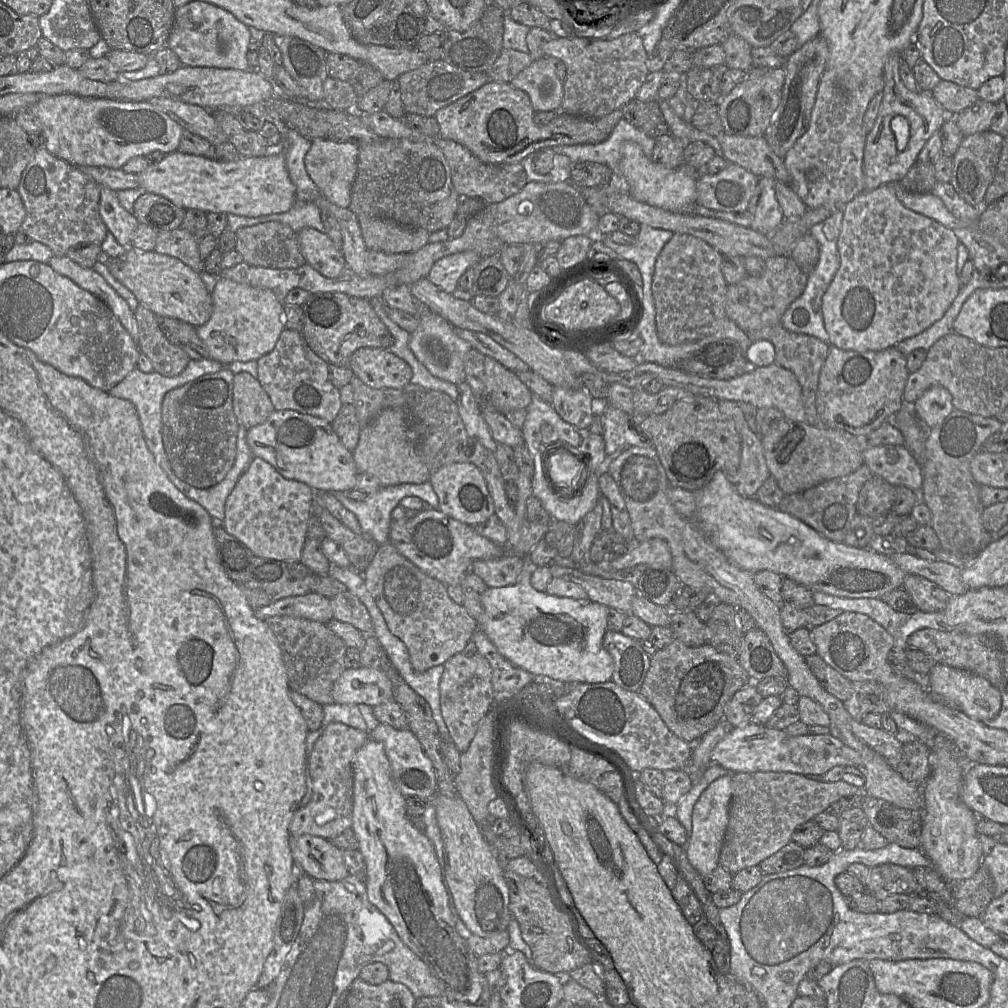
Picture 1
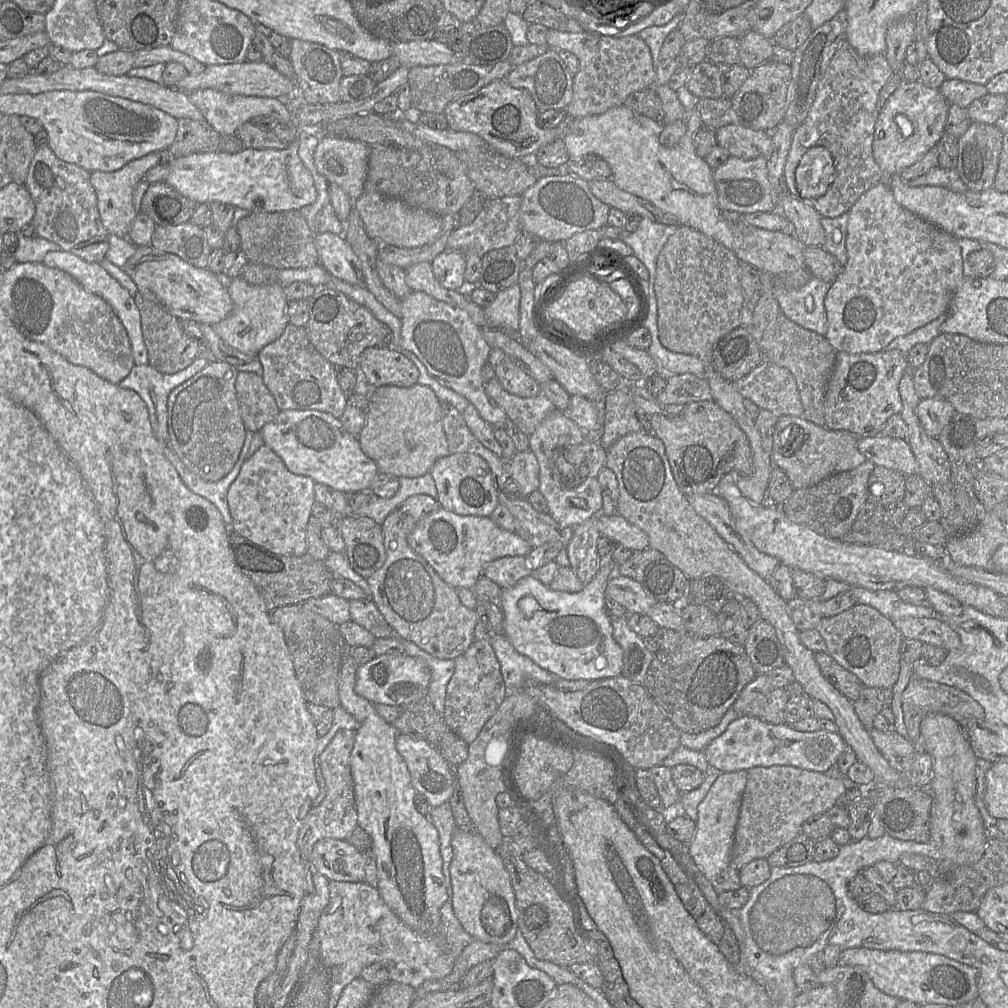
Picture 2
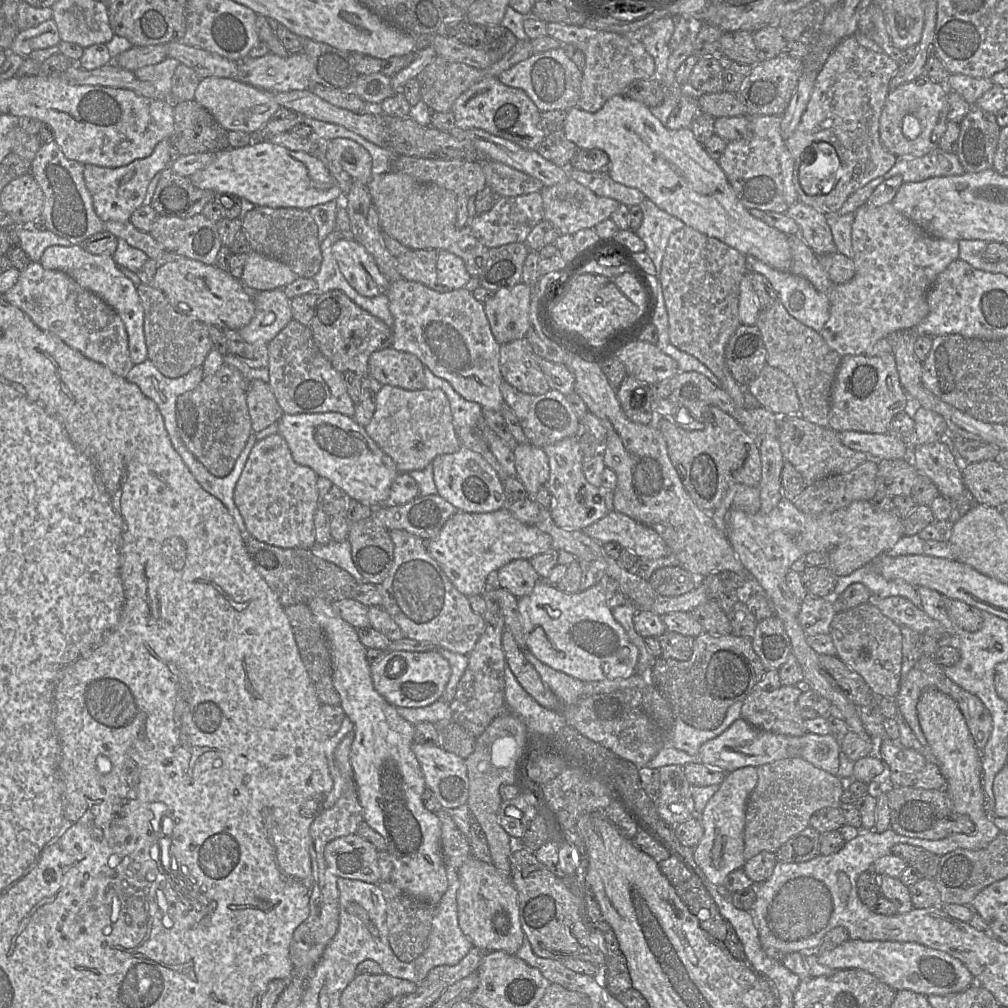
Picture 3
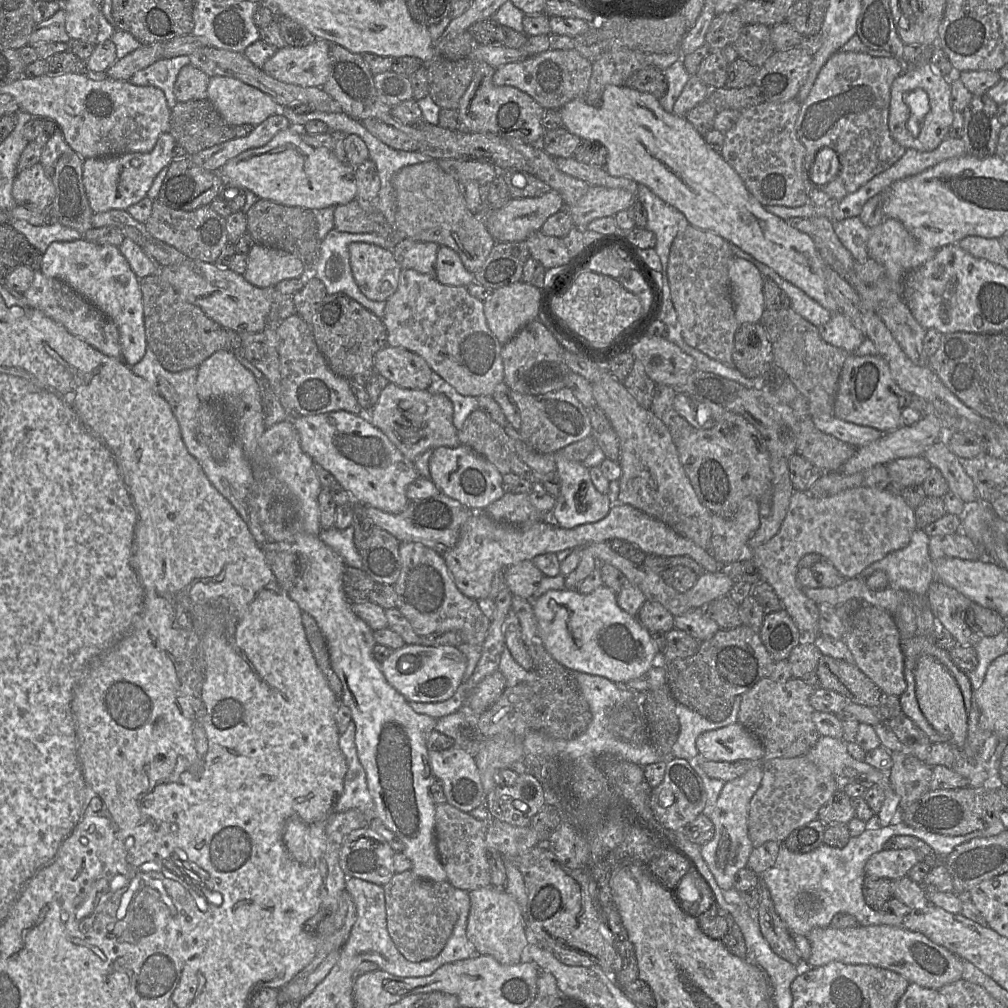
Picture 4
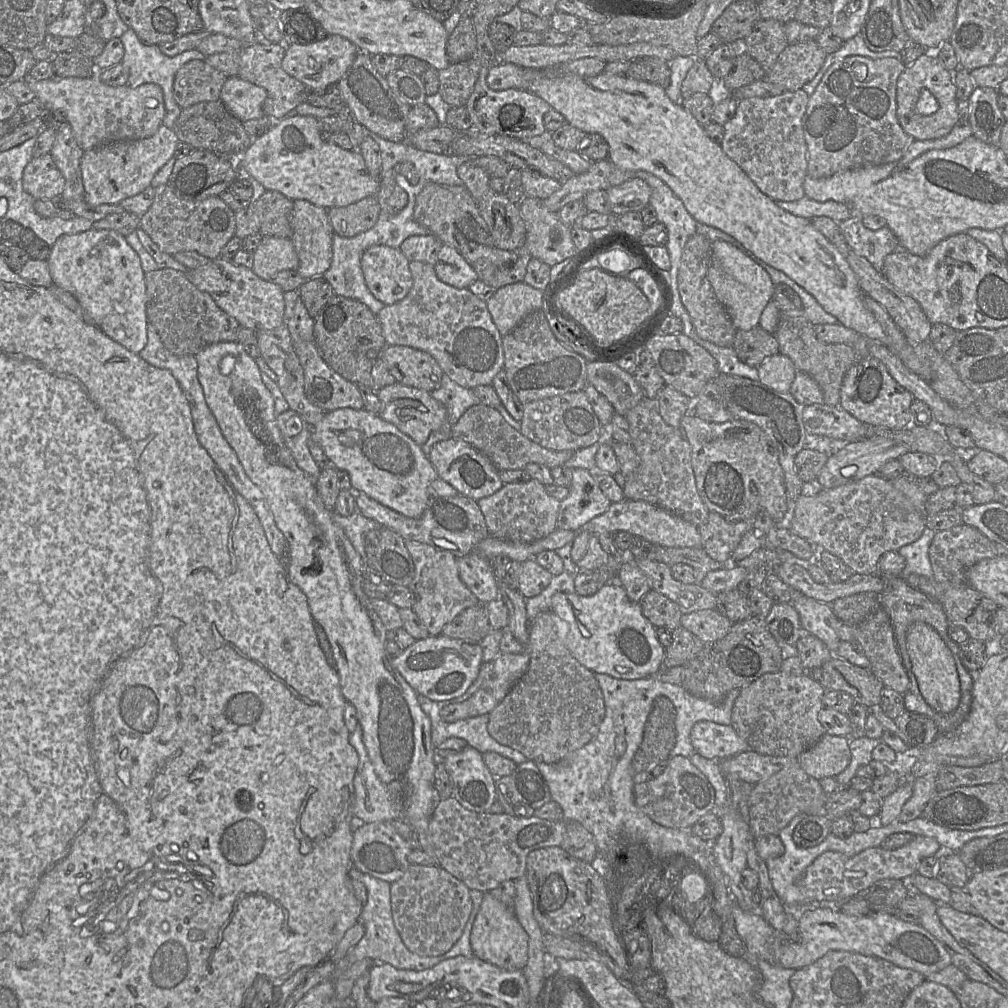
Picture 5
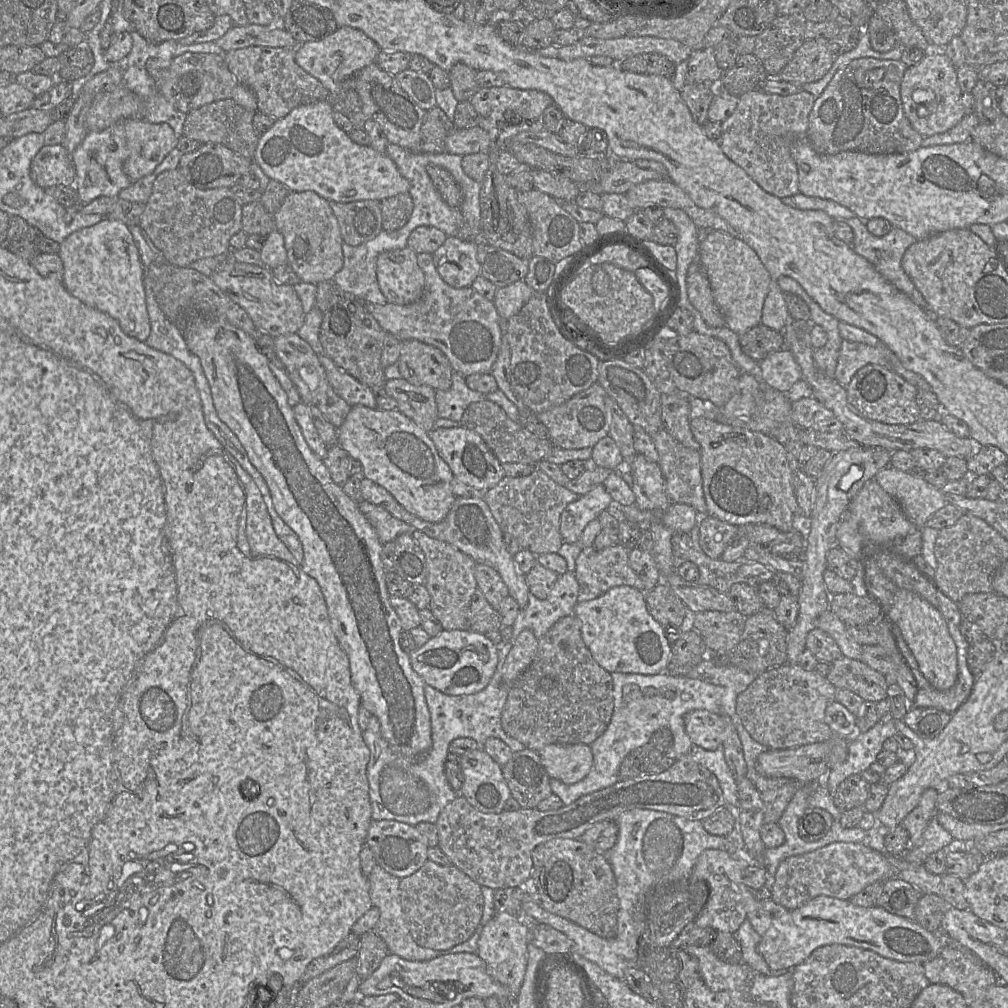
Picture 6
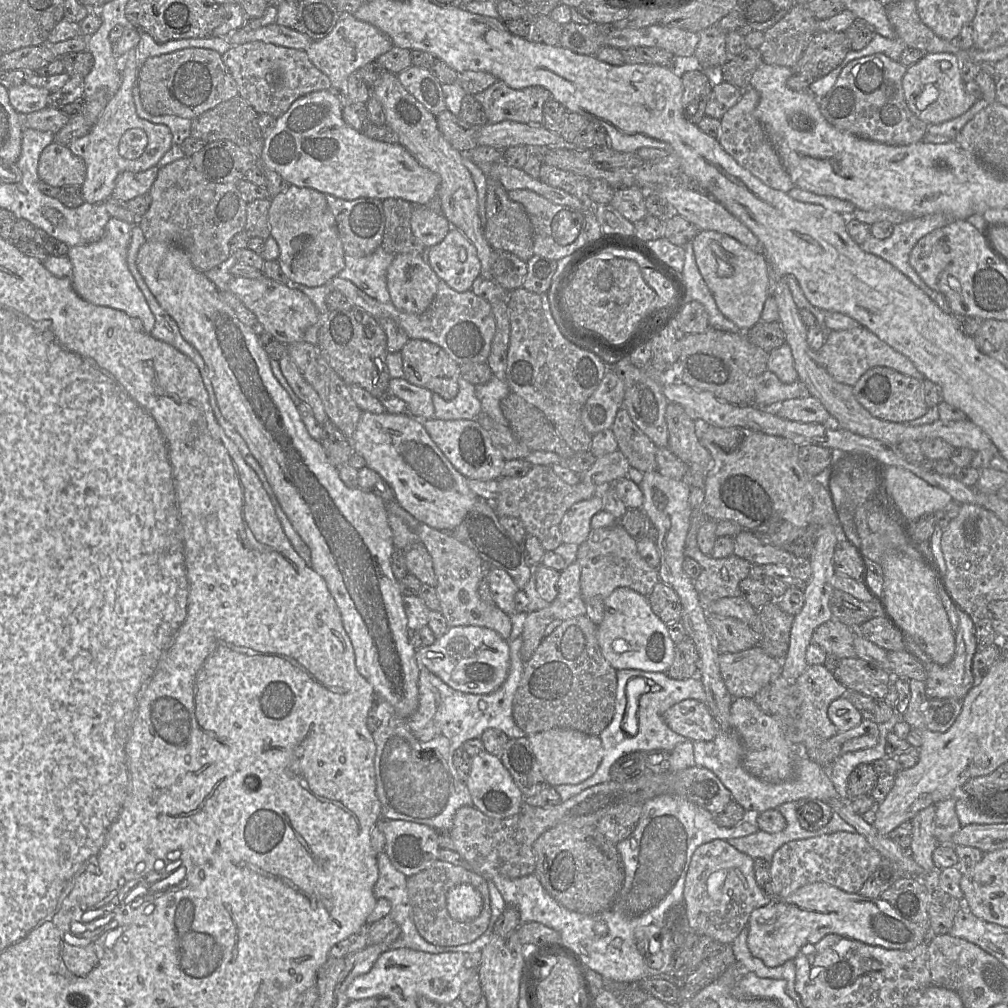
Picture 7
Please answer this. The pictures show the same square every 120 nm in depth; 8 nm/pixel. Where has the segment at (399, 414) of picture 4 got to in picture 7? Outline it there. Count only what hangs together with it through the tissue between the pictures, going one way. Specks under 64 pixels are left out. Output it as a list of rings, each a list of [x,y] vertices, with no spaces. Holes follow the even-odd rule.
[[[390,378],[388,390],[407,404],[407,413],[423,421],[434,417],[432,392],[404,378]]]

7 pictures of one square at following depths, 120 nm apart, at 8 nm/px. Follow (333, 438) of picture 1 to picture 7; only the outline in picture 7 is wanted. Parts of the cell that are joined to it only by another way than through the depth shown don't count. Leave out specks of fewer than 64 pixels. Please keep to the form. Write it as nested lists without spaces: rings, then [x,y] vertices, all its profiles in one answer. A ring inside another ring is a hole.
[[[362,411],[356,429],[350,439],[353,451],[362,456],[368,468],[377,472],[392,488],[395,500],[421,524],[443,532],[451,532],[464,520],[478,501],[469,486],[468,479],[458,472],[440,451],[424,428],[422,421],[408,413],[374,414]]]

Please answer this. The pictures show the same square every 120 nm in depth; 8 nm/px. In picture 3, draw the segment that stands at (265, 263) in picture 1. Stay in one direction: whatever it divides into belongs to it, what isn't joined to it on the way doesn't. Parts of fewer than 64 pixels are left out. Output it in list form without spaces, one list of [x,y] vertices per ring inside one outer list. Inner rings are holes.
[[[255,206],[242,220],[251,250],[287,265],[300,278],[313,278],[322,263],[318,227],[309,209]]]

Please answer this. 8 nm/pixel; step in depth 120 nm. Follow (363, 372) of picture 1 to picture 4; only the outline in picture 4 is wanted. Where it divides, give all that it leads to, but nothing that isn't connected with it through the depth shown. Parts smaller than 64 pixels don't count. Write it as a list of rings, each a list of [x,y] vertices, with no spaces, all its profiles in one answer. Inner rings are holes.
[[[385,346],[374,356],[374,371],[406,389],[425,390],[431,384],[432,369],[418,354],[403,347]]]

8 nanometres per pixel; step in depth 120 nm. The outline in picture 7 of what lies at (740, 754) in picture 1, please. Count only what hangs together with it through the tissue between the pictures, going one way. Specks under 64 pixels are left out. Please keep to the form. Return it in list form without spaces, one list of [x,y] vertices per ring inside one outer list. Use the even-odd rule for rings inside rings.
[[[683,700],[663,714],[664,722],[675,733],[691,741],[711,741],[719,732],[708,706],[698,700]]]

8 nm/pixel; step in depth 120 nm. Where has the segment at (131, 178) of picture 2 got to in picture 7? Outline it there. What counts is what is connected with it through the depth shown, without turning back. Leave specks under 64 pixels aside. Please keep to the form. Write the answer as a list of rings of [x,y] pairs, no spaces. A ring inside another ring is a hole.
[[[135,51],[122,58],[122,83],[116,94],[108,101],[96,124],[84,136],[73,140],[68,147],[86,164],[86,178],[81,186],[85,202],[96,204],[112,196],[115,181],[125,171],[143,172],[156,166],[172,147],[172,133],[164,124],[154,124],[140,118],[136,113],[133,87],[138,83],[138,65]]]

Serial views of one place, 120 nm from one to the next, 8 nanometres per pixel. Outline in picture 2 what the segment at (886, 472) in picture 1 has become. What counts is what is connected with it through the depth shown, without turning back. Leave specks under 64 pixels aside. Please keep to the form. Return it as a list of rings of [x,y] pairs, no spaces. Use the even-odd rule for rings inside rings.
[[[883,435],[859,438],[858,448],[876,466],[895,470],[906,477],[919,472],[919,465],[906,439]]]

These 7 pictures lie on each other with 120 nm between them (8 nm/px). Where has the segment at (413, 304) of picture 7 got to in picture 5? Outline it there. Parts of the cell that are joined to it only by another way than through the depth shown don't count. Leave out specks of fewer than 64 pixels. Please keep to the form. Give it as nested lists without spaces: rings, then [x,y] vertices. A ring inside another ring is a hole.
[[[375,245],[365,250],[361,269],[372,295],[384,305],[402,300],[413,285],[409,260],[399,248]]]

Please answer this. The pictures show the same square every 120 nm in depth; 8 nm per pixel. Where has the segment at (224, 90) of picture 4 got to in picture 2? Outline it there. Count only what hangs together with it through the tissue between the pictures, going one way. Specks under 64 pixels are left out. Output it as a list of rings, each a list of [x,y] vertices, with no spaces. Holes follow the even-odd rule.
[[[212,88],[199,89],[187,94],[205,120],[221,135],[234,135],[241,125],[259,116],[271,116],[280,122],[291,123],[290,111],[279,98],[230,95]]]

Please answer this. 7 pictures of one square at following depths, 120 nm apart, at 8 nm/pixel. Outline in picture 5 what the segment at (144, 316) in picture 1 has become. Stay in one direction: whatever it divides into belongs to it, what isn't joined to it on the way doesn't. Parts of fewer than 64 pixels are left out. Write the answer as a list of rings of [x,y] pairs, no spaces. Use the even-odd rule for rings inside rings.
[[[170,268],[145,273],[147,320],[156,329],[165,348],[174,355],[196,355],[207,346],[237,341],[239,322],[220,309],[212,297],[199,290],[187,274]]]

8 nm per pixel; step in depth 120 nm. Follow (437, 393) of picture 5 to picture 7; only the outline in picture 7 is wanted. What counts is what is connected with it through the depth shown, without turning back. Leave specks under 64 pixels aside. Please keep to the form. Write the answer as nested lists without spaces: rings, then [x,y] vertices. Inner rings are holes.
[[[461,376],[459,391],[452,400],[445,400],[432,393],[434,417],[441,420],[476,419],[481,413],[481,403],[475,395],[475,386]]]

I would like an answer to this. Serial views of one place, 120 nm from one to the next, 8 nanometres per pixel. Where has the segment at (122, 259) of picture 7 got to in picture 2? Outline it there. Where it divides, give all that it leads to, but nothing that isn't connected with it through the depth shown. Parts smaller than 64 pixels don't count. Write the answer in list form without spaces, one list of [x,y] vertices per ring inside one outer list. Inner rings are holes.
[[[51,251],[48,252],[42,262],[44,265],[60,269],[73,277],[85,290],[95,294],[105,300],[112,308],[122,325],[124,326],[132,349],[133,361],[137,366],[148,363],[148,353],[145,346],[140,312],[134,302],[134,297],[124,288],[116,279],[114,279],[99,263],[89,263],[80,257],[72,254],[70,251]]]

